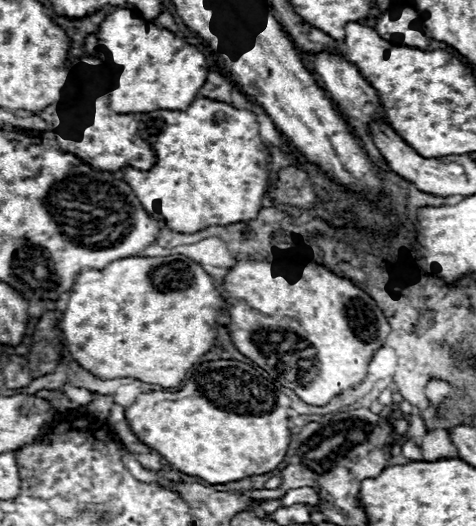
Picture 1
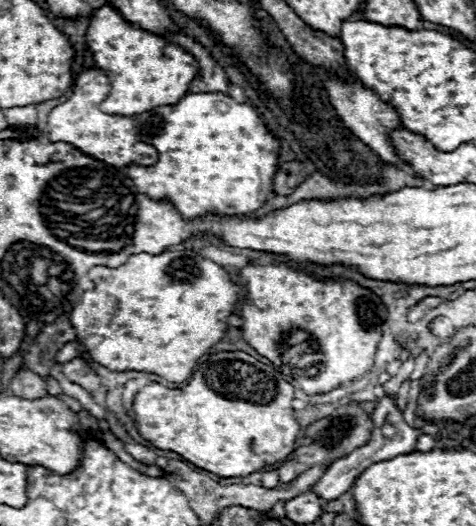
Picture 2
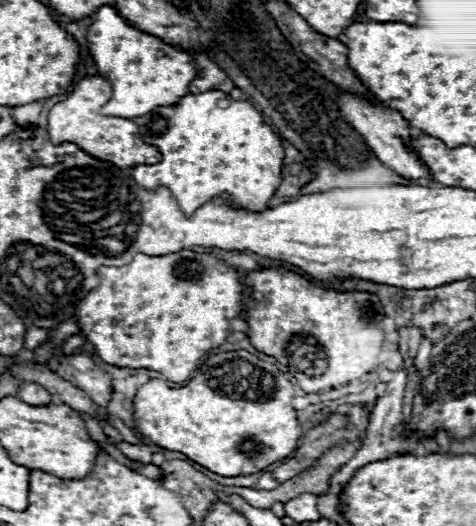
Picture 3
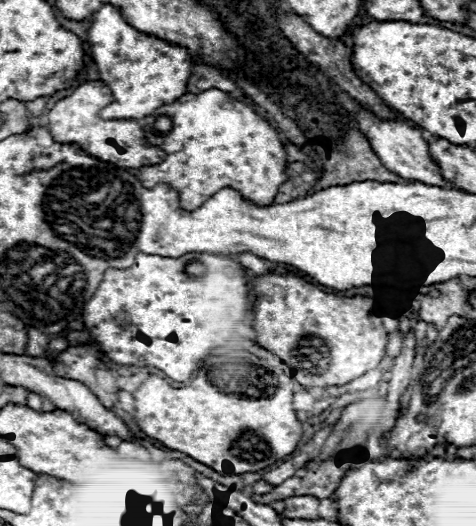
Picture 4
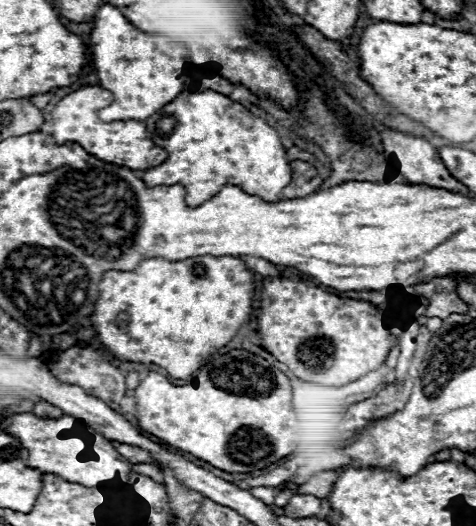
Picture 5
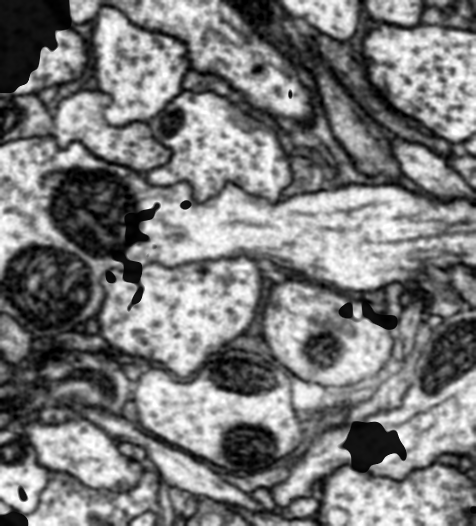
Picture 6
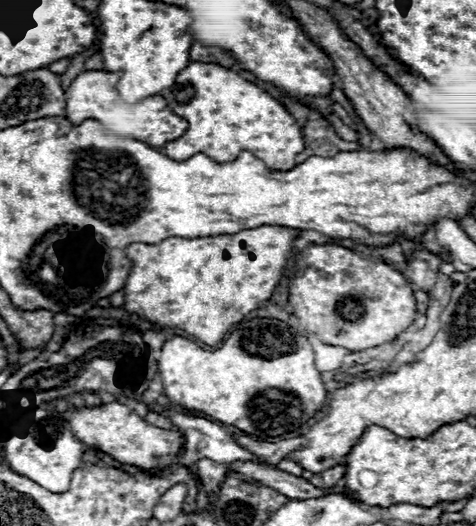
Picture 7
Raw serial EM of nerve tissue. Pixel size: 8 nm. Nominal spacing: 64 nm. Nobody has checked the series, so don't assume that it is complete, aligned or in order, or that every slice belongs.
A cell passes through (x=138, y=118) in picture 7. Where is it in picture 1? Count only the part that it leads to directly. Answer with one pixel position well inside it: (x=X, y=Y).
(x=107, y=141)

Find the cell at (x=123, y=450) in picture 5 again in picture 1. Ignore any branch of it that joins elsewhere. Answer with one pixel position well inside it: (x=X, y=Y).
(x=151, y=462)

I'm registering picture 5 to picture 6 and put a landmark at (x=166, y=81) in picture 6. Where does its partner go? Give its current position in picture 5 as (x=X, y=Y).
(x=166, y=81)

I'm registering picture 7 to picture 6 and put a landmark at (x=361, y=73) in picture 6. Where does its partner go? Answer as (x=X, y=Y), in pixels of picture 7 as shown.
(x=368, y=34)

